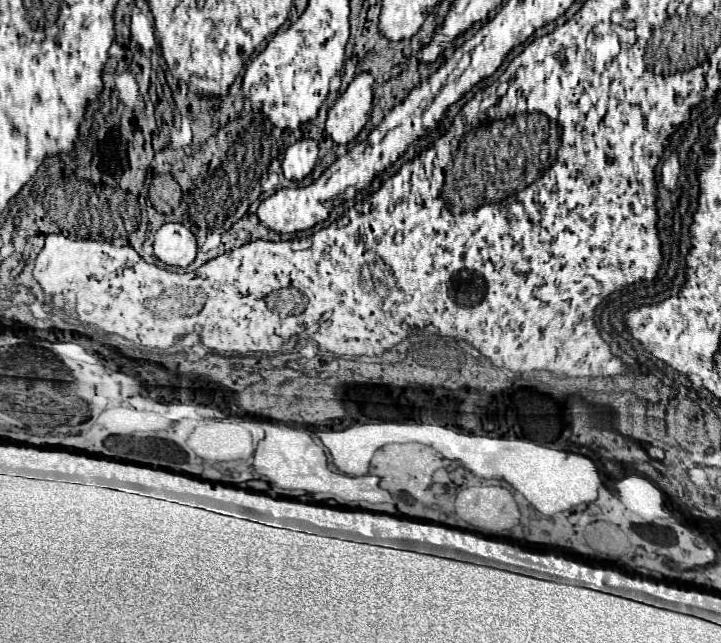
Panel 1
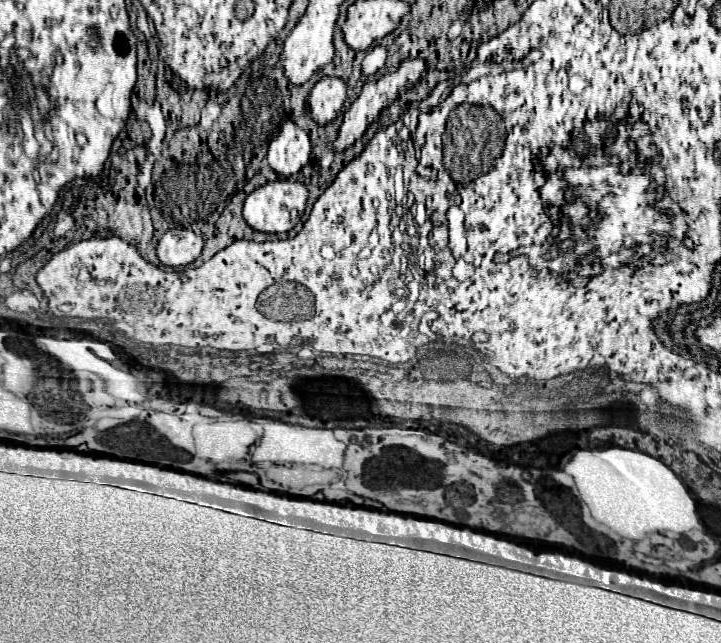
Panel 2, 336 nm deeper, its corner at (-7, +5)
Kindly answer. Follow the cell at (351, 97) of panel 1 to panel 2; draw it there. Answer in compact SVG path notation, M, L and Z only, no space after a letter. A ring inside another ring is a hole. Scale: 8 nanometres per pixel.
M326 76L312 86L306 102L312 120L324 126L338 116L338 110L342 108L344 100L346 100L346 84L340 78Z

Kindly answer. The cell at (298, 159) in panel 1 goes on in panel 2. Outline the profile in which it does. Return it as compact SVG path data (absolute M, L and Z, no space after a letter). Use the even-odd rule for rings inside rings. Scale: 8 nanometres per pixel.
M286 120L280 128L280 134L270 142L266 160L270 168L282 178L298 174L310 160L308 134L294 122Z

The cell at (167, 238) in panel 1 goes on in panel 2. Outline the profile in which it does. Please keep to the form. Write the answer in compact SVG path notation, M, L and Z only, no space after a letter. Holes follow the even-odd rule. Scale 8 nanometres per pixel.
M186 228L168 230L158 242L158 258L164 266L178 268L194 262L202 252L204 240Z

